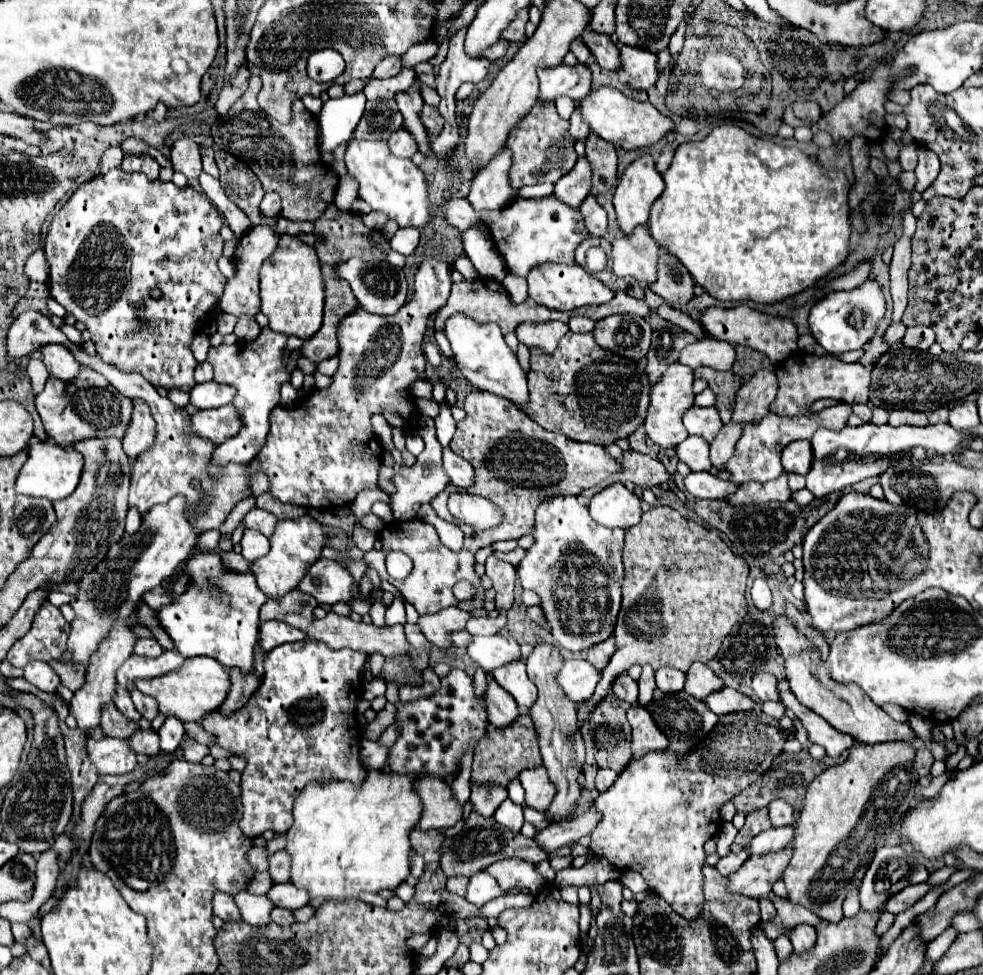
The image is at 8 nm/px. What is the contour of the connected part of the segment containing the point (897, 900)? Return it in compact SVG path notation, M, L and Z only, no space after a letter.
M919 883L919 885L911 885L911 887L905 887L903 891L895 893L893 897L889 897L889 901L885 903L885 909L889 913L901 913L905 909L909 909L911 905L915 905L919 899L923 899L933 887L929 883Z

